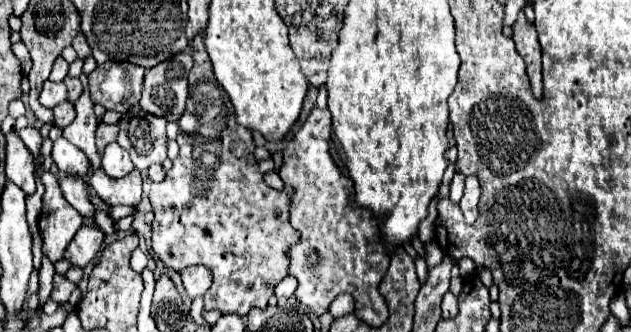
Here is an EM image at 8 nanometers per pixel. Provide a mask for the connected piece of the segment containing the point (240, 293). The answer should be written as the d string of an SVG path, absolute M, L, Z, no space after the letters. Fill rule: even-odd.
M204 34L196 36L192 40L192 58L194 58L194 66L188 74L188 82L190 82L190 96L186 100L186 112L180 118L180 132L176 142L180 144L180 154L178 158L172 162L172 168L166 172L164 182L160 184L152 184L150 190L150 204L154 210L154 222L152 222L152 250L154 254L162 260L162 264L170 270L184 270L186 266L192 264L202 264L206 268L210 268L212 272L212 286L208 288L208 292L204 294L204 310L220 310L222 314L238 314L238 316L246 316L252 308L266 308L268 298L274 294L274 286L286 276L286 248L290 244L298 242L298 234L294 232L294 228L290 228L288 222L288 194L282 190L274 190L270 188L262 174L258 172L258 160L254 158L254 142L252 142L252 132L250 130L226 130L230 118L234 116L232 104L228 100L228 94L224 92L224 88L216 82L214 72L212 72L212 62L204 50Z

